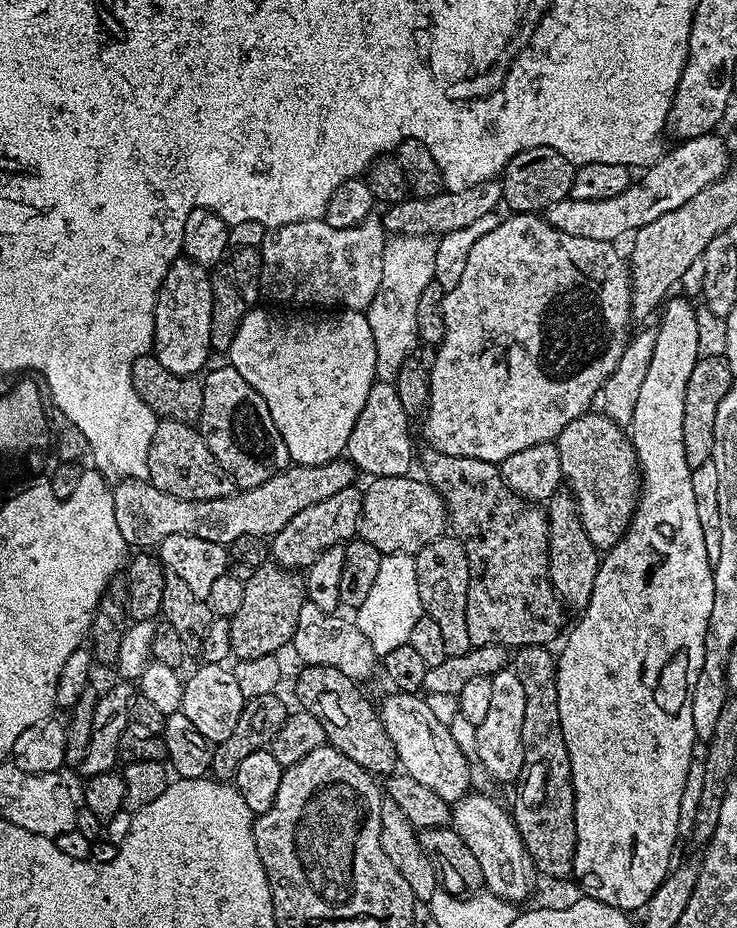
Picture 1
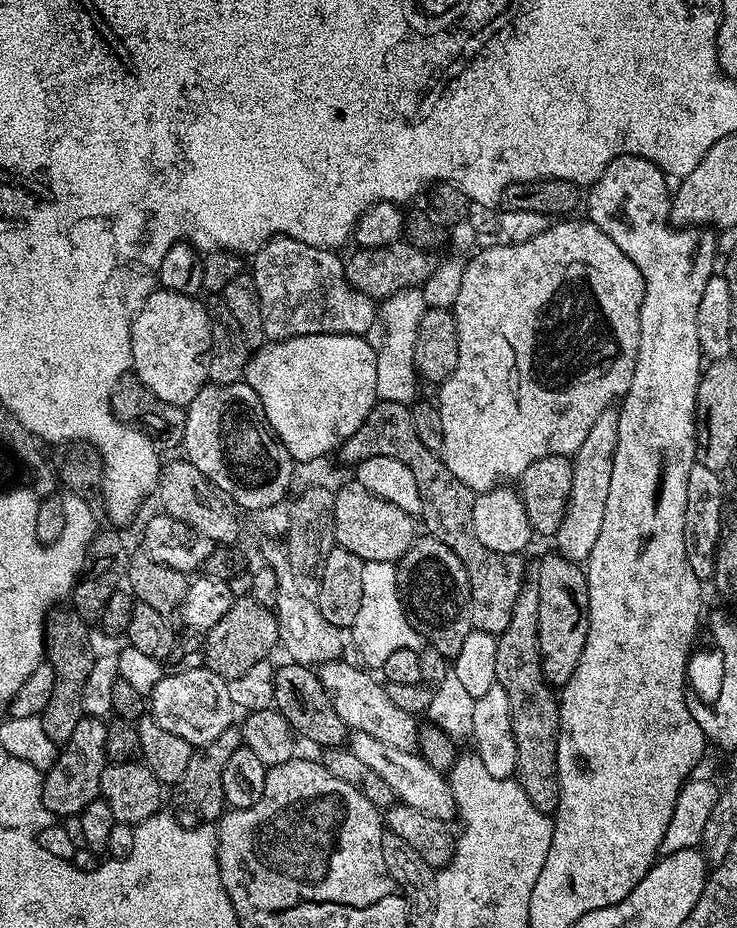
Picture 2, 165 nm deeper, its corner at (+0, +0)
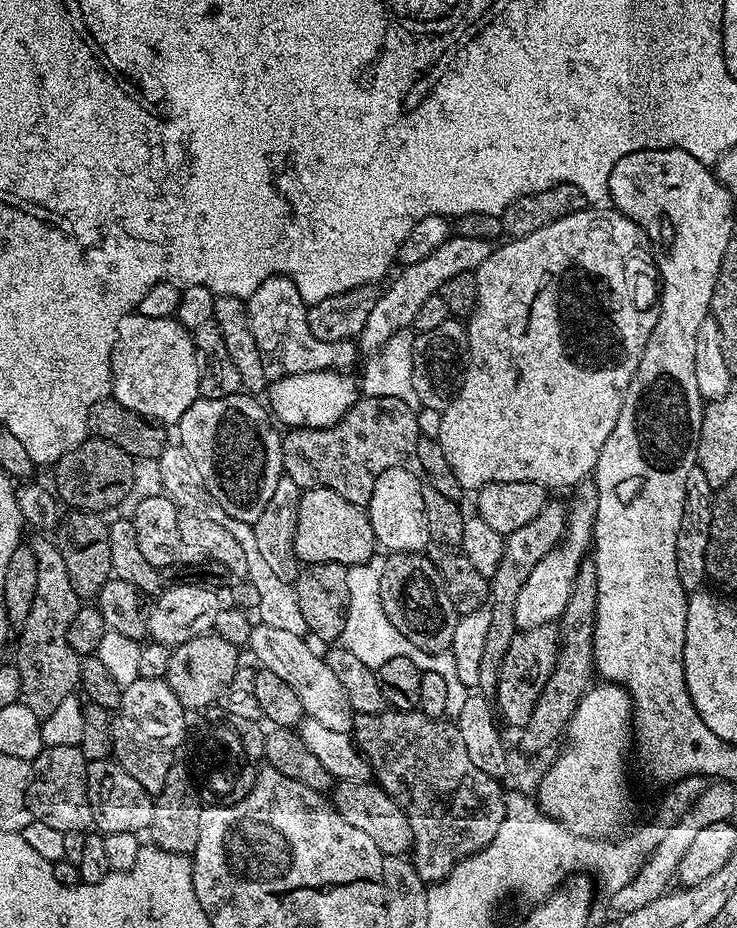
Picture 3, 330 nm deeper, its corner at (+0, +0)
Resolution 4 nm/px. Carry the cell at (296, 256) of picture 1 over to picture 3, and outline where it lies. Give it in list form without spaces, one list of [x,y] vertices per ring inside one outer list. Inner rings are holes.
[[[271,276],[266,278],[266,282],[262,282],[262,286],[258,286],[258,290],[254,290],[252,296],[247,297],[246,303],[248,305],[248,317],[250,318],[250,330],[254,330],[254,342],[258,346],[258,350],[262,354],[262,362],[264,363],[264,369],[266,374],[270,378],[279,378],[282,376],[293,376],[294,374],[302,374],[303,372],[327,372],[329,370],[348,370],[355,360],[358,360],[358,348],[352,340],[342,341],[320,341],[314,336],[310,330],[310,326],[307,324],[308,308],[304,303],[302,294],[298,294],[296,284],[289,276]]]

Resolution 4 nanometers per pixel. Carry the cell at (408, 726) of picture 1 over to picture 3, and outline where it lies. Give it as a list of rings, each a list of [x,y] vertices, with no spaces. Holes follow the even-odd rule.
[[[257,623],[250,637],[250,649],[260,659],[260,668],[270,670],[282,678],[298,694],[298,702],[302,702],[304,715],[309,720],[322,722],[330,730],[351,733],[354,713],[348,695],[344,693],[342,682],[334,678],[334,670],[330,670],[327,659],[307,644],[307,639],[298,634],[290,634],[287,630],[274,630],[270,626]]]

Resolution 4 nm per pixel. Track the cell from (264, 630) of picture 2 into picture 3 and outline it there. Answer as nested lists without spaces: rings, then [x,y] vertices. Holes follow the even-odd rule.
[[[215,634],[195,636],[186,642],[175,645],[168,656],[168,673],[166,679],[170,690],[178,694],[185,709],[208,708],[212,703],[223,697],[224,691],[230,686],[236,669],[241,667],[242,660],[237,645],[223,640]]]

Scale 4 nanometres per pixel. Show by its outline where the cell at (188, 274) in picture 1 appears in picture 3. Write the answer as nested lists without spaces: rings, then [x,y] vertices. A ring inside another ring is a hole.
[[[129,314],[118,322],[116,341],[112,347],[112,391],[111,399],[126,406],[126,410],[137,412],[147,420],[159,422],[161,425],[179,425],[182,414],[190,410],[190,406],[200,396],[201,357],[196,351],[193,333],[175,320],[166,318],[146,318],[139,314]]]

